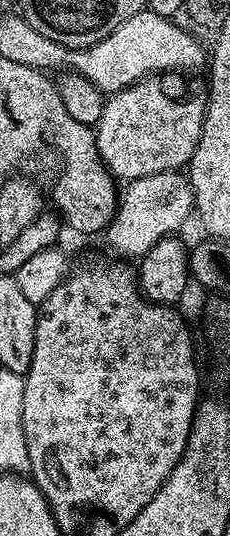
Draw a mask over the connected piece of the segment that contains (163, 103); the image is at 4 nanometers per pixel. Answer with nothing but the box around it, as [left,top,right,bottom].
[95,72,209,180]

